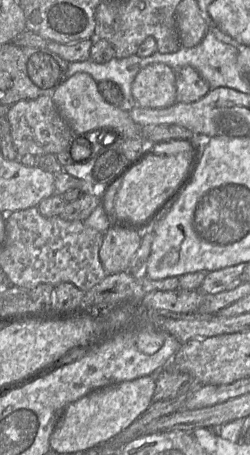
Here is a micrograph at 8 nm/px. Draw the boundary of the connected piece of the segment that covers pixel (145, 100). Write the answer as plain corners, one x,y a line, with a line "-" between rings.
154,63
141,69
136,75
131,94
140,107
163,108
176,101
175,70
163,63

